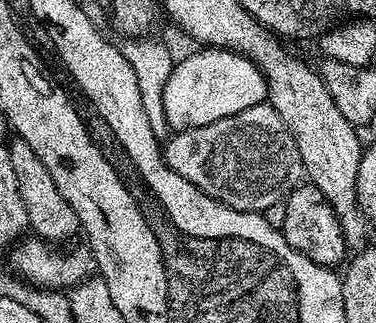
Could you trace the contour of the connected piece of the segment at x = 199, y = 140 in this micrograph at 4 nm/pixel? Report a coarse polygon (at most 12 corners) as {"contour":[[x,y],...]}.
{"contour":[[270,102],[176,131],[163,161],[238,212],[305,176]]}

